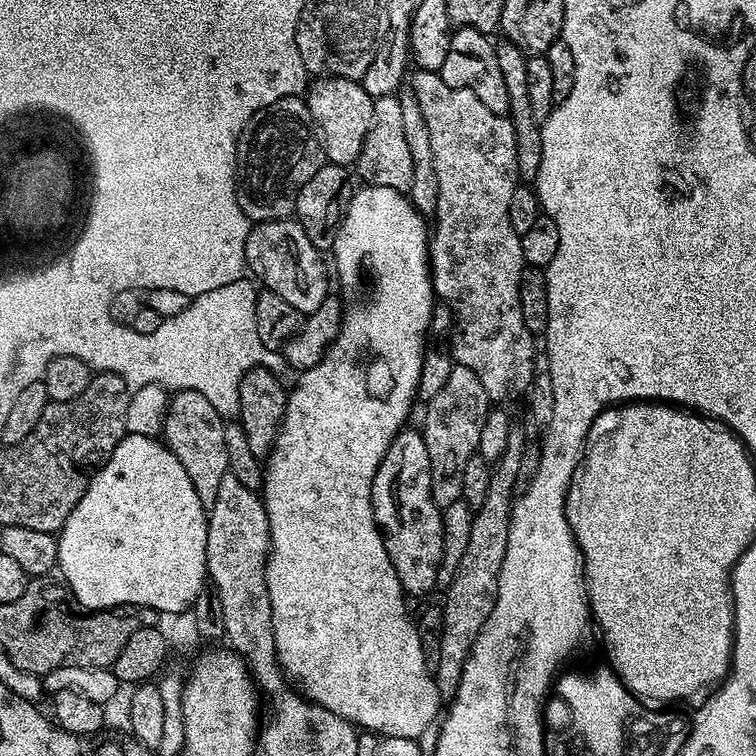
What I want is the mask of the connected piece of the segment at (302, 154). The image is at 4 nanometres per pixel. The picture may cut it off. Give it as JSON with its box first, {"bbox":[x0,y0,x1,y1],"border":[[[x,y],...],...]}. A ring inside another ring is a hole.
{"bbox":[236,96,325,221],"border":[[[291,96],[258,110],[246,122],[236,147],[236,197],[249,221],[282,220],[296,210],[296,199],[325,163],[324,146],[307,103]]]}

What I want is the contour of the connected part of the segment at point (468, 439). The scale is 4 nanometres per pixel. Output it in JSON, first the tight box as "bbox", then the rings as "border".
{"bbox":[424,364,490,506],"border":[[[456,364],[450,370],[450,378],[442,385],[442,390],[434,394],[434,398],[427,401],[424,412],[424,441],[426,442],[426,454],[430,454],[430,466],[432,467],[432,497],[434,502],[441,506],[461,499],[462,474],[460,471],[470,462],[470,458],[477,455],[479,435],[482,432],[483,423],[490,411],[490,401],[486,390],[482,390],[482,382],[478,382],[478,374],[474,370],[466,370],[466,366]]]}

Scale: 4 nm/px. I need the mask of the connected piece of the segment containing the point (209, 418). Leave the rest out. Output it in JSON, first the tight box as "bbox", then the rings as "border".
{"bbox":[162,389,229,510],"border":[[[190,389],[171,393],[164,415],[162,443],[172,451],[174,458],[178,458],[178,462],[182,462],[182,466],[186,466],[186,474],[190,474],[190,482],[194,482],[194,490],[198,490],[198,498],[205,510],[214,506],[214,498],[218,498],[218,482],[229,475],[224,441],[225,423],[225,417],[202,394]]]}

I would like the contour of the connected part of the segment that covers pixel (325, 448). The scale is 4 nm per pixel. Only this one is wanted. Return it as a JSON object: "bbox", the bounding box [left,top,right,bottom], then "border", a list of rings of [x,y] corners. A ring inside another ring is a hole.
{"bbox":[262,184,442,741],"border":[[[373,184],[361,187],[361,189],[361,192],[360,189],[353,191],[352,200],[344,212],[344,220],[334,238],[330,260],[336,263],[334,276],[335,279],[336,276],[340,279],[340,284],[344,288],[358,287],[360,275],[368,272],[369,278],[372,279],[372,297],[368,301],[356,300],[352,305],[349,303],[345,307],[344,320],[340,323],[338,334],[332,345],[326,350],[326,354],[318,362],[318,366],[299,373],[300,381],[288,392],[288,405],[284,411],[284,420],[280,424],[280,433],[276,435],[274,446],[268,453],[264,464],[262,499],[270,522],[270,542],[272,543],[266,566],[266,586],[270,594],[276,660],[283,668],[285,677],[292,682],[297,680],[300,683],[299,691],[309,700],[346,718],[351,724],[356,725],[357,729],[375,732],[381,738],[388,736],[419,741],[423,732],[432,723],[433,725],[437,723],[442,712],[442,701],[438,694],[434,672],[426,668],[426,662],[423,660],[417,621],[413,617],[408,617],[407,602],[409,601],[406,599],[403,586],[398,582],[398,574],[394,574],[390,554],[386,554],[384,537],[380,535],[380,530],[376,527],[376,519],[372,513],[372,483],[382,458],[386,458],[386,450],[390,450],[390,442],[394,442],[396,435],[404,431],[409,423],[408,415],[412,412],[412,404],[417,403],[416,387],[418,378],[422,374],[422,362],[426,351],[424,339],[430,336],[434,307],[432,274],[428,259],[430,232],[426,224],[424,228],[425,217],[412,205],[405,193]]]}

